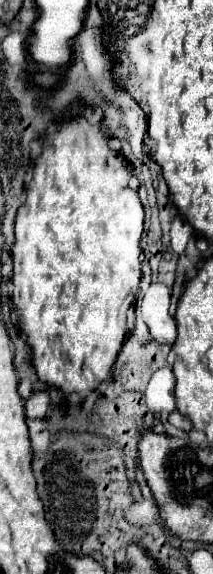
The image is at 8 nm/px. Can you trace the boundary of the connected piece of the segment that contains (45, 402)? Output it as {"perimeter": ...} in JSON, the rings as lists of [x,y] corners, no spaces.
{"perimeter":[[[35,392],[25,400],[25,414],[27,418],[45,418],[49,408],[49,394],[47,392]]]}

